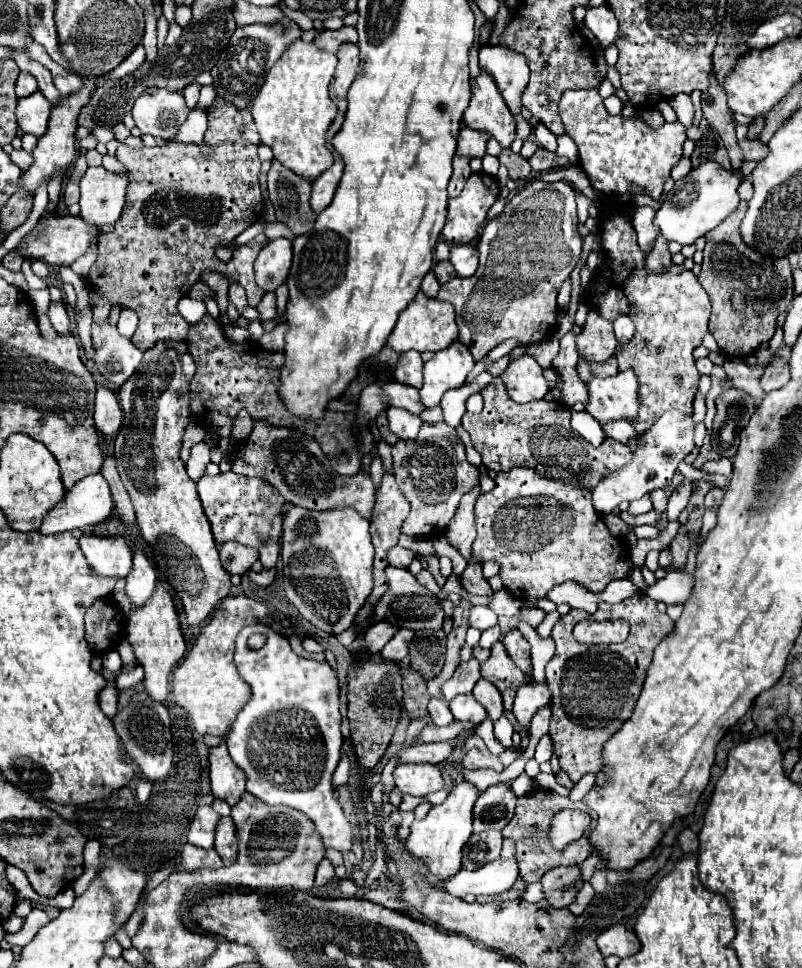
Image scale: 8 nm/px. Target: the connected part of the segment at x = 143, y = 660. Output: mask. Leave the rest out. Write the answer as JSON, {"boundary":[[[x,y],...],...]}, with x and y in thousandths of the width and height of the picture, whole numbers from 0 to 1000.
{"boundary":[[[195,606],[192,615],[185,619],[185,623],[177,629],[170,629],[162,633],[162,637],[157,642],[157,652],[160,652],[160,662],[167,668],[170,681],[180,691],[182,716],[187,716],[187,720],[192,724],[204,726],[212,716],[212,710],[214,710],[212,708],[214,695],[217,695],[222,683],[232,675],[232,662],[224,652],[222,635],[219,635],[217,621],[214,621],[212,613],[204,606]]]}

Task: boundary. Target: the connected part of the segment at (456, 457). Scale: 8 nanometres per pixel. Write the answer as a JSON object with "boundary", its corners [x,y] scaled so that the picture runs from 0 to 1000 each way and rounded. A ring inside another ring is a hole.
{"boundary":[[[554,435],[526,437],[519,454],[499,454],[489,462],[491,472],[491,493],[499,507],[511,518],[514,526],[501,542],[501,551],[514,555],[546,555],[556,549],[559,540],[569,532],[576,511],[581,511],[591,501],[596,501],[596,482],[581,476],[579,460],[561,439]]]}

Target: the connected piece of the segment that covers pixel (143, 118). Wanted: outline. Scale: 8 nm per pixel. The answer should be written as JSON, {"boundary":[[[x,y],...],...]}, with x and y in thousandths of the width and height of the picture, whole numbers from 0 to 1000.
{"boundary":[[[185,92],[172,100],[165,113],[175,137],[187,137],[202,146],[212,146],[222,139],[222,129],[232,125],[234,117],[237,113],[227,96],[212,96],[212,92]]]}

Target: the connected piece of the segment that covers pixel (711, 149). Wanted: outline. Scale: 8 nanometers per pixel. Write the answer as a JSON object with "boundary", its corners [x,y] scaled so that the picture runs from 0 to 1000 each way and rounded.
{"boundary":[[[890,133],[880,135],[878,144],[868,148],[868,154],[863,158],[863,173],[870,173],[880,166],[895,166],[903,175],[910,175],[910,164],[905,158],[905,152],[900,150],[900,144],[890,137]]]}

